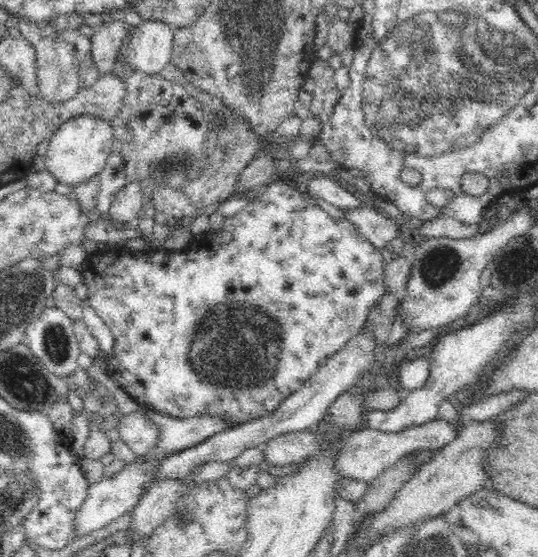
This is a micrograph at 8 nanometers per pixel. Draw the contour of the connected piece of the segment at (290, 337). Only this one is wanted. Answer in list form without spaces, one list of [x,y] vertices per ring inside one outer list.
[[[273,180],[267,184],[264,193],[259,194],[245,207],[231,217],[224,219],[221,230],[209,230],[196,236],[181,251],[151,250],[144,255],[123,251],[113,246],[86,258],[81,274],[87,286],[87,300],[96,313],[109,326],[115,336],[115,347],[106,356],[108,376],[141,406],[173,418],[185,419],[211,414],[233,422],[233,427],[268,414],[288,396],[297,391],[309,376],[335,355],[353,337],[364,329],[367,314],[386,295],[383,281],[383,251],[365,240],[358,228],[347,219],[336,219],[313,202],[313,198],[301,193],[292,180]]]

